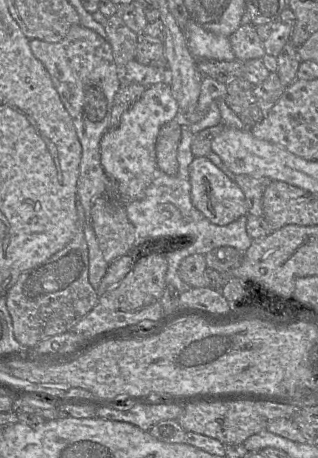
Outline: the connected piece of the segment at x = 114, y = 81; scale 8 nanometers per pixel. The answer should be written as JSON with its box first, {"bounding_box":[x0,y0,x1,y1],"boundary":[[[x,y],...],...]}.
{"bounding_box":[29,24,121,223],"boundary":[[[80,24],[73,26],[58,43],[31,39],[29,44],[34,56],[48,71],[81,143],[77,198],[83,207],[86,223],[91,223],[92,206],[107,191],[108,176],[101,165],[100,142],[108,130],[113,101],[121,84],[121,69],[114,61],[108,40]]]}

